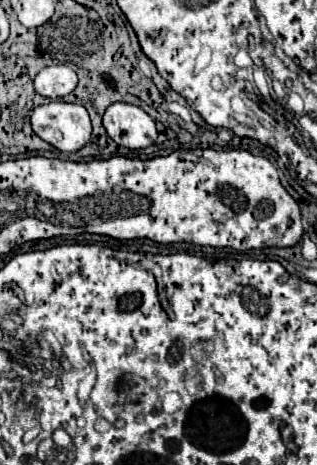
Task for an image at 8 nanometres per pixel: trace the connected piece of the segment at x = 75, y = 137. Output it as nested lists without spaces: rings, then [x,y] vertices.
[[[55,100],[41,104],[31,112],[33,132],[59,148],[61,152],[77,152],[91,138],[91,120],[81,104]]]

